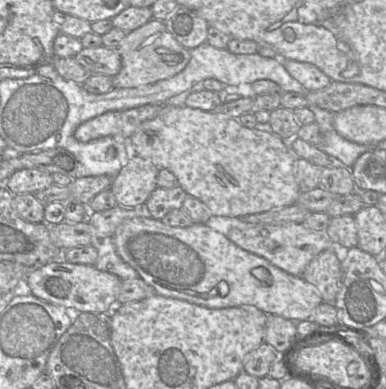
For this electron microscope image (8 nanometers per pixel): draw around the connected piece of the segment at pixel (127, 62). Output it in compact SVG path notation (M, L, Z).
M152 18L141 27L127 32L117 47L121 56L121 70L112 77L114 88L136 88L169 79L180 73L189 63L191 52L183 47L167 30L164 21Z

